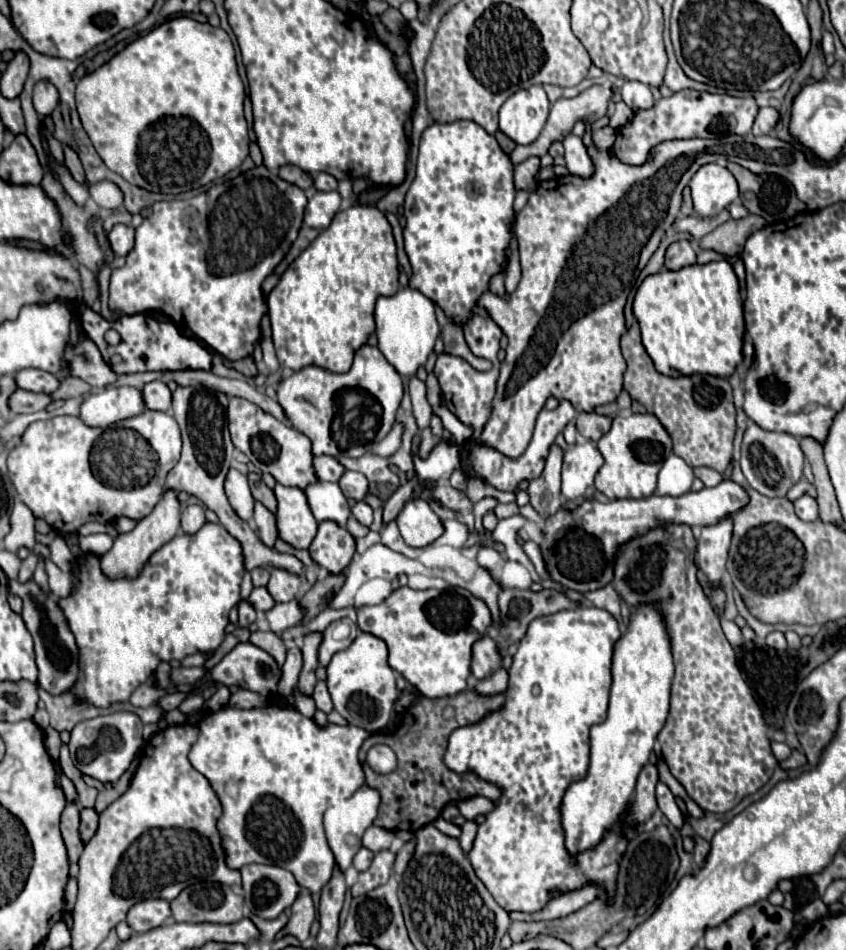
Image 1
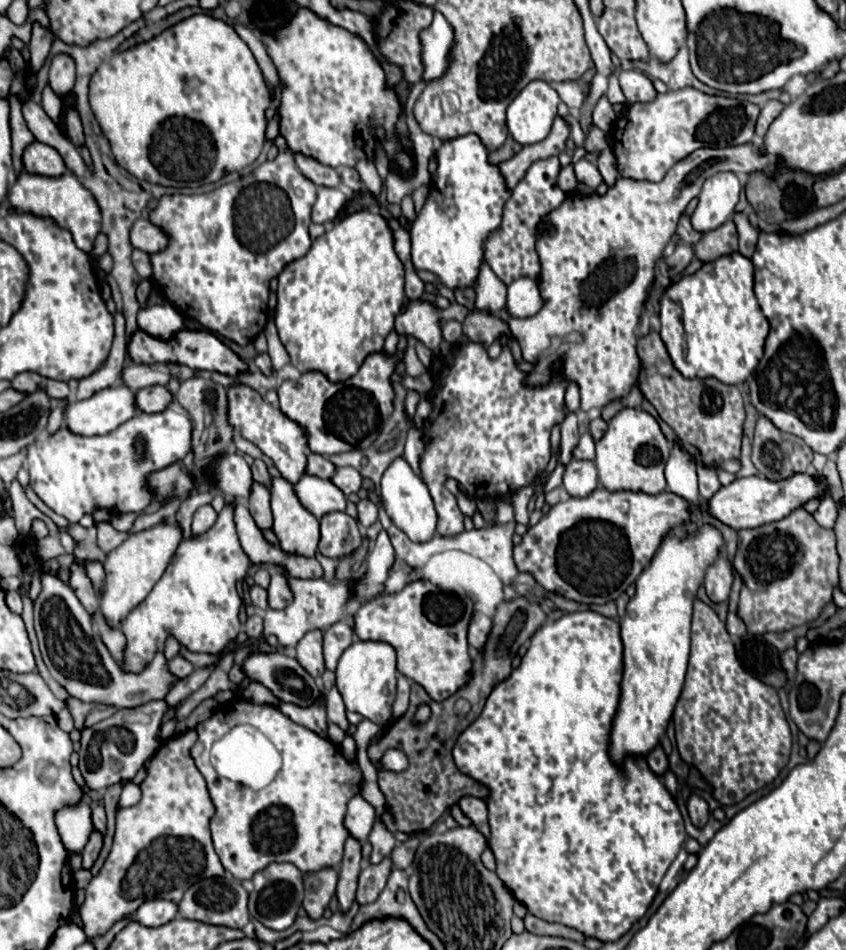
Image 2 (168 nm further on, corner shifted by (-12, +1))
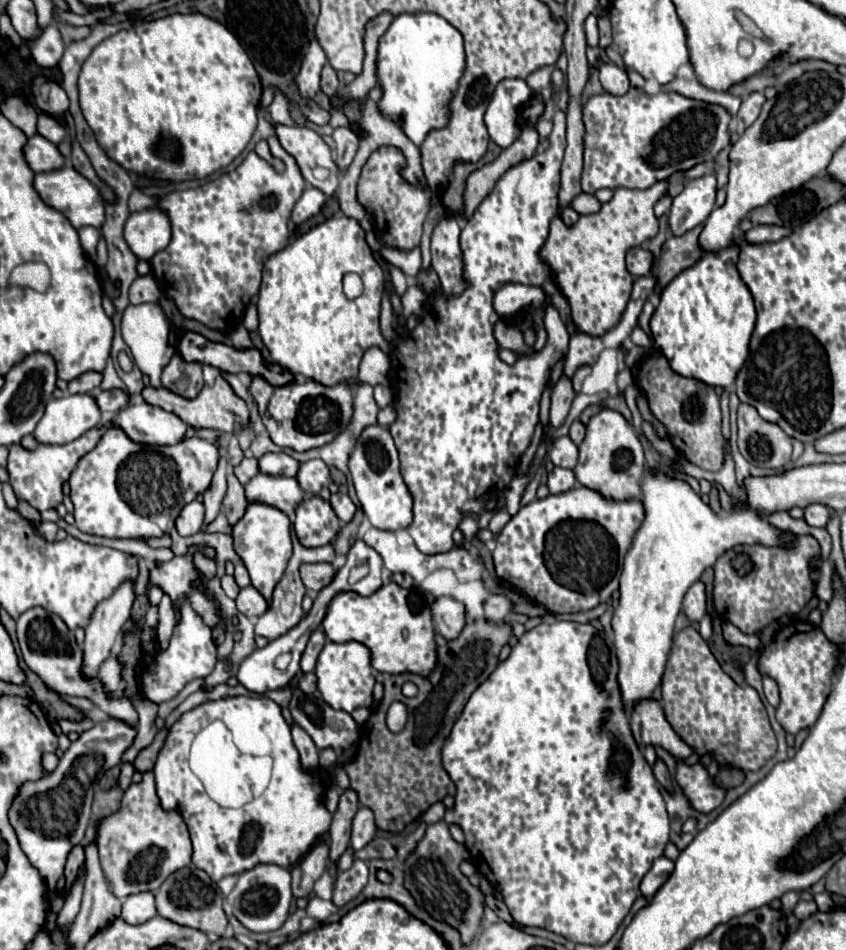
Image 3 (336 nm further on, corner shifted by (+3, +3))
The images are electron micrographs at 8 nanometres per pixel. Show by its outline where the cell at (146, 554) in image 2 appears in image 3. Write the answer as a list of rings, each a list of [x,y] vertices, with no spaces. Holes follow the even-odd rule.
[[[122,582],[112,598],[96,604],[92,618],[86,626],[84,638],[84,674],[96,676],[98,666],[112,652],[116,638],[120,636],[122,624],[130,618],[132,604],[136,600],[134,582]]]

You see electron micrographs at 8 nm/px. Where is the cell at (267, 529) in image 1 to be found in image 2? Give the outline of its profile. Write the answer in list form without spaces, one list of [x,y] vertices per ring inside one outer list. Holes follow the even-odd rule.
[[[253,482],[249,494],[249,512],[259,528],[271,528],[271,506],[269,506],[269,490],[267,486]]]

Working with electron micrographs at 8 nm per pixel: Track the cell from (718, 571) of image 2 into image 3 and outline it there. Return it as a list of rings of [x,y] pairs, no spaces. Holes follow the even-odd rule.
[[[698,580],[690,586],[690,590],[684,596],[682,610],[686,612],[686,616],[692,622],[698,622],[704,616],[704,612],[706,612],[706,586],[704,586],[704,582]]]

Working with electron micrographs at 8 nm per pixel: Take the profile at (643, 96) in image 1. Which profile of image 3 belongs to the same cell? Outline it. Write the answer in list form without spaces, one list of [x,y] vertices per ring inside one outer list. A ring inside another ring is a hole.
[[[600,64],[598,68],[600,72],[600,82],[602,82],[602,88],[608,92],[608,94],[626,94],[630,90],[630,82],[628,82],[628,76],[622,68],[618,68],[616,64]]]

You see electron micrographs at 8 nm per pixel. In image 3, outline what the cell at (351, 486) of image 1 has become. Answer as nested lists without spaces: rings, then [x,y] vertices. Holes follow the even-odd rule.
[[[308,460],[308,462],[300,464],[300,472],[296,478],[298,478],[300,486],[312,496],[318,496],[320,490],[332,482],[330,468],[320,460]]]

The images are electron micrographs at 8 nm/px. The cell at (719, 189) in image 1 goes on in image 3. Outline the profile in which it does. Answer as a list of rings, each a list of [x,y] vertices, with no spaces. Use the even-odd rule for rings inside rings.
[[[706,174],[684,184],[684,190],[674,198],[670,208],[670,230],[674,236],[682,236],[698,224],[706,222],[708,214],[716,206],[716,176]]]

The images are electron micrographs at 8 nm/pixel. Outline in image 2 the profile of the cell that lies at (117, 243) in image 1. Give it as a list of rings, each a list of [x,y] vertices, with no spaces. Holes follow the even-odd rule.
[[[139,218],[131,228],[131,244],[147,254],[157,254],[167,248],[169,236],[153,222]]]

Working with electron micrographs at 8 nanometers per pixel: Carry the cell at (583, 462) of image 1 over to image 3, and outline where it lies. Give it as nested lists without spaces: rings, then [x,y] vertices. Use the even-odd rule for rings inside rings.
[[[554,468],[550,474],[548,474],[548,490],[550,494],[560,494],[560,492],[568,492],[572,490],[576,484],[576,476],[572,470],[568,468]]]

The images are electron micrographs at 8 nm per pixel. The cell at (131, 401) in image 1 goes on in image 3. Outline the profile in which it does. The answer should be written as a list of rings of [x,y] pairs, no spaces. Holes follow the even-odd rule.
[[[74,394],[48,402],[34,436],[42,444],[66,444],[80,438],[102,422],[96,398],[90,394]]]

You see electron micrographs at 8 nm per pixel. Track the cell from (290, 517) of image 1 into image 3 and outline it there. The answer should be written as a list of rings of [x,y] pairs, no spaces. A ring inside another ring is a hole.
[[[252,502],[244,514],[244,518],[234,526],[232,538],[238,556],[250,572],[252,586],[270,602],[272,590],[284,574],[284,568],[292,556],[292,536],[290,536],[290,518],[276,510],[274,506],[264,506],[262,502]]]

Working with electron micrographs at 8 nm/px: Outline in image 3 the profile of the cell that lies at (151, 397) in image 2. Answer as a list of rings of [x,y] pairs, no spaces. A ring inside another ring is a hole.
[[[108,390],[108,392],[100,392],[100,394],[96,396],[96,402],[98,402],[100,410],[102,410],[104,420],[108,420],[108,418],[110,418],[112,414],[116,414],[120,408],[128,406],[130,398],[128,398],[128,394],[126,394],[124,390]]]

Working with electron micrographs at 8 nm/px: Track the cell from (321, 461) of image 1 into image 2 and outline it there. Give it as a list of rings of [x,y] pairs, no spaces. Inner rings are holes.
[[[307,452],[305,472],[311,476],[317,476],[317,478],[331,478],[335,472],[335,466],[325,456],[319,456],[315,452]]]

